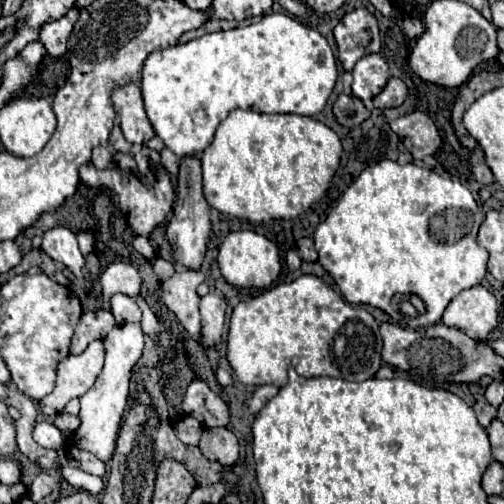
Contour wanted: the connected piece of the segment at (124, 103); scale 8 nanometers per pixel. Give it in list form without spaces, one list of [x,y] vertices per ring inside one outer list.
[[[126,84],[126,86],[118,86],[112,92],[112,102],[114,102],[114,110],[120,116],[120,128],[126,136],[126,140],[130,140],[130,144],[142,146],[144,142],[148,142],[150,138],[156,136],[146,110],[144,110],[144,100],[142,100],[142,92],[138,84]]]

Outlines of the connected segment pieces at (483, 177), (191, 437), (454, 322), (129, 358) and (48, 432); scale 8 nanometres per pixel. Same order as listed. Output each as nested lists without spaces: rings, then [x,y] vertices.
[[[476,148],[470,156],[470,168],[472,168],[472,174],[476,176],[476,180],[480,184],[492,184],[494,182],[494,174],[490,172],[488,164],[484,162],[484,154],[480,148]]]
[[[186,416],[174,424],[174,432],[182,444],[198,446],[198,440],[202,434],[202,424],[198,424],[198,420],[194,420],[192,416]]]
[[[484,286],[468,288],[446,306],[442,322],[472,340],[486,340],[498,324],[496,298]]]
[[[138,322],[130,324],[118,324],[106,338],[104,338],[104,348],[106,348],[106,362],[96,378],[94,386],[80,398],[80,428],[70,436],[70,440],[98,456],[100,460],[110,460],[114,454],[116,446],[116,436],[118,436],[118,426],[122,420],[122,412],[126,408],[128,396],[130,396],[130,378],[134,374],[136,364],[142,358],[144,352],[144,332]]]
[[[38,422],[34,426],[34,440],[52,450],[60,450],[66,444],[66,436],[52,424],[52,422]]]

